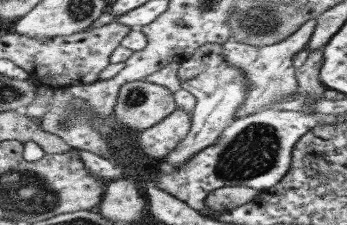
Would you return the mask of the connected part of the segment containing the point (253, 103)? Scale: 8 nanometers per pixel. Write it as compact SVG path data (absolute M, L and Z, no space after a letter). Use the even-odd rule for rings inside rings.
M317 19L308 20L308 22L301 24L294 34L276 44L252 46L228 40L222 45L226 63L240 69L250 83L250 92L248 92L244 104L237 108L236 119L242 119L273 108L276 103L282 103L284 99L292 97L296 91L300 90L296 76L297 70L293 67L293 57L307 48L311 34L315 31L316 23Z

